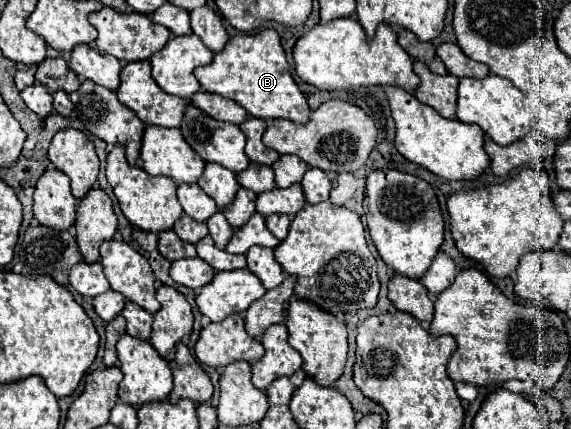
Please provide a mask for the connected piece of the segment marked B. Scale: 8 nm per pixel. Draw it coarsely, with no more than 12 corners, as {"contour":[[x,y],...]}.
{"contour":[[271,28],[231,38],[195,70],[251,118],[311,110]]}

